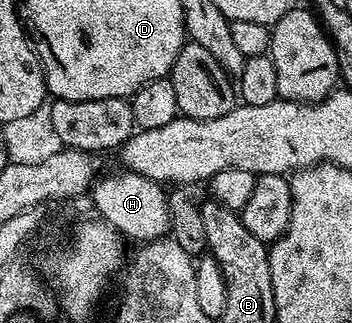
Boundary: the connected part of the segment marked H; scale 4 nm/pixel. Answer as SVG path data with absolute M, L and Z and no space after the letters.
M124 173L120 175L108 175L99 180L91 188L90 198L96 202L99 216L104 219L109 226L115 228L127 240L137 239L137 244L153 243L155 239L163 239L171 232L172 214L170 213L170 205L168 204L168 191L165 190L159 182L151 180L150 177L138 176L136 174Z

